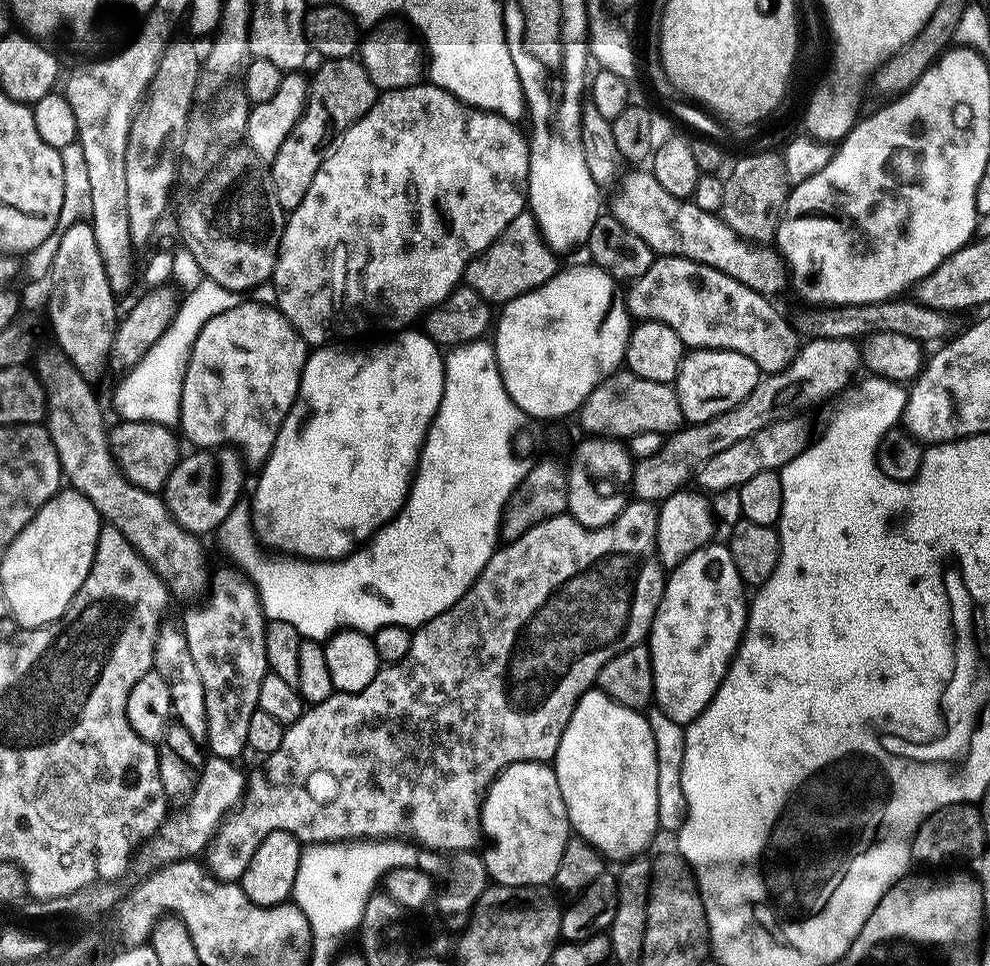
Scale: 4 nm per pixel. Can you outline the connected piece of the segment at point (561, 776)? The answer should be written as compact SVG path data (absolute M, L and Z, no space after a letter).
M589 690L582 694L577 702L574 714L562 734L562 742L556 751L554 771L558 778L558 786L562 790L562 802L566 802L568 820L572 823L572 832L581 836L586 842L590 842L595 848L604 853L609 861L623 862L633 856L639 856L645 851L644 847L652 840L652 835L658 832L658 762L656 761L656 747L654 746L654 734L650 734L647 715L641 714L635 708L627 708L618 702L614 702L605 692Z

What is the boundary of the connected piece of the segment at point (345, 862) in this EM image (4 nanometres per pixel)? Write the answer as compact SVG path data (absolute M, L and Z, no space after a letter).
M386 839L379 842L337 842L305 847L300 854L298 878L292 887L296 907L302 910L302 914L330 916L334 920L336 928L348 928L355 933L362 922L366 902L371 898L373 892L377 891L382 877L393 868L398 868L405 863L404 848L400 844L403 843Z

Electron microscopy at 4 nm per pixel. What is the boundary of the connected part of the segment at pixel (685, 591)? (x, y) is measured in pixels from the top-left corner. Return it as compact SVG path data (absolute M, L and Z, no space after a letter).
M709 542L694 550L694 554L687 556L677 568L667 573L664 593L650 629L655 707L674 718L674 722L685 726L699 718L702 710L706 710L714 698L740 648L748 623L746 596L744 600L746 585L740 581L738 570L734 570L734 558L730 558L730 550L723 543L716 543Z

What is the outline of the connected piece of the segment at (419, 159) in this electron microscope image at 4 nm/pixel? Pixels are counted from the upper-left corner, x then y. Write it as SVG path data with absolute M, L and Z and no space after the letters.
M421 82L411 84L408 88L390 88L383 94L377 95L374 106L368 113L358 122L354 122L348 129L341 132L335 141L334 147L329 151L328 157L322 162L322 166L318 166L318 174L314 174L314 182L310 182L310 190L306 190L306 198L302 198L302 202L287 217L284 230L280 233L280 251L276 258L276 269L272 271L271 283L276 284L276 301L275 307L286 317L286 319L294 326L294 330L304 339L305 344L309 346L324 346L329 342L336 342L339 336L360 336L363 332L388 332L384 334L399 334L412 324L416 319L427 317L433 308L440 307L444 303L451 292L463 281L464 272L468 269L468 263L478 256L482 250L486 250L486 246L490 246L502 234L502 230L506 230L506 226L510 226L510 222L514 222L514 218L518 218L520 212L526 208L526 193L528 191L528 154L530 151L529 141L519 132L517 125L513 121L505 119L504 116L497 115L496 112L485 112L482 108L466 104L452 95L444 88L439 88L435 82Z

